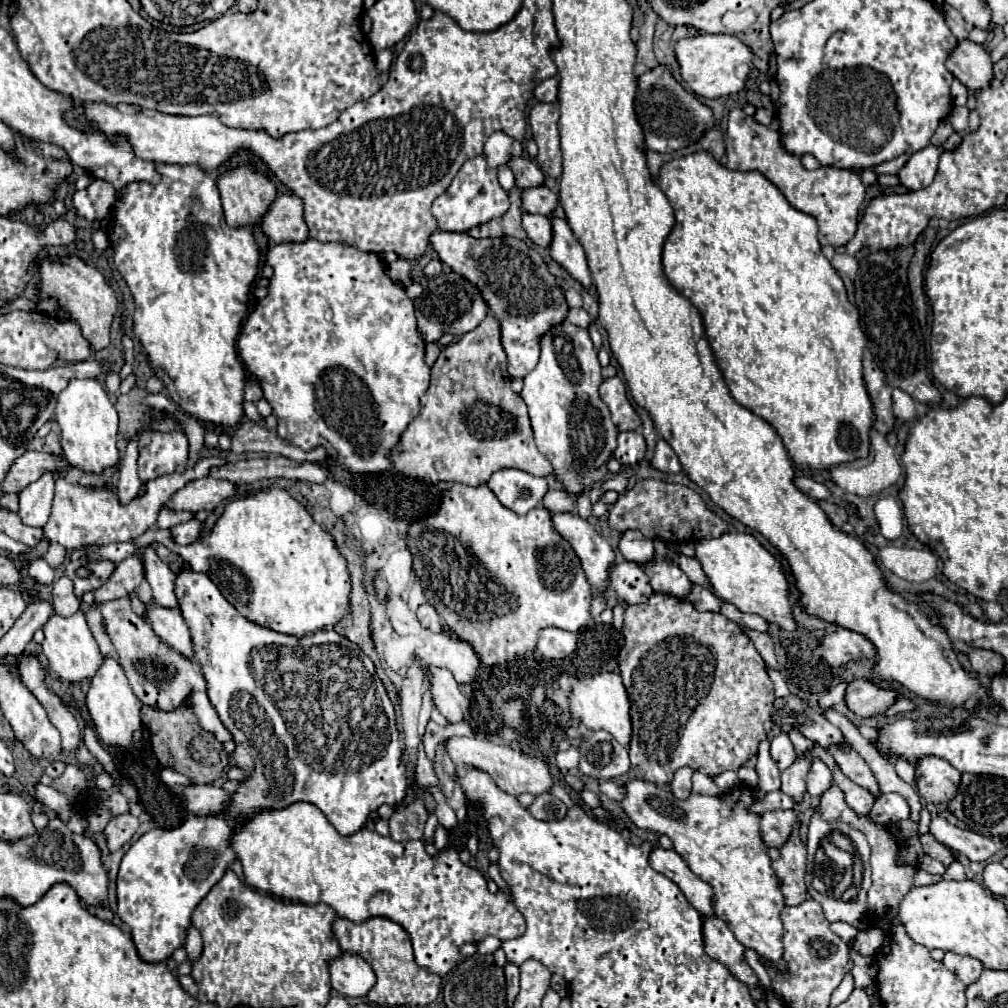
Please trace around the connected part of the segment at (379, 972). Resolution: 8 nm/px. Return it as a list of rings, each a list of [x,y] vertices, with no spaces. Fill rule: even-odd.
[[[338,918],[334,922],[334,936],[344,952],[360,956],[376,972],[376,986],[368,992],[370,1002],[378,1006],[426,1006],[440,994],[440,978],[418,968],[410,938],[402,926],[386,918],[370,918],[362,924],[350,924],[350,920]]]

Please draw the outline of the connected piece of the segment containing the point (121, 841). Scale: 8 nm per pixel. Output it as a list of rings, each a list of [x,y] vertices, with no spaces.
[[[128,812],[114,816],[114,818],[108,822],[106,830],[104,830],[104,834],[106,834],[106,838],[108,838],[108,848],[110,848],[110,852],[114,852],[114,850],[118,850],[120,846],[124,846],[124,844],[134,836],[134,832],[138,830],[138,826],[140,826],[140,820],[138,820],[136,816],[132,816],[132,814],[128,814]]]

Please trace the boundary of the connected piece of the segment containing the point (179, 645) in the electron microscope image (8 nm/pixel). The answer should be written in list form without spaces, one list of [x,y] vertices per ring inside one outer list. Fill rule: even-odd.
[[[146,602],[146,620],[150,622],[156,636],[162,638],[162,642],[166,642],[170,648],[180,652],[184,658],[194,660],[190,630],[188,630],[180,610],[160,608],[152,602]]]

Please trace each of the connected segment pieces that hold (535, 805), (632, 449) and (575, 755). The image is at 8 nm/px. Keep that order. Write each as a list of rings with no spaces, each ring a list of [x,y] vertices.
[[[544,792],[544,794],[538,794],[536,800],[528,806],[528,812],[536,820],[546,820],[546,822],[562,820],[562,816],[566,814],[566,804],[556,796],[552,796],[550,792]]]
[[[620,432],[614,458],[622,466],[636,466],[646,454],[646,440],[640,432]]]
[[[580,747],[569,748],[565,751],[558,751],[556,753],[556,764],[562,772],[567,772],[577,767],[579,759]]]

